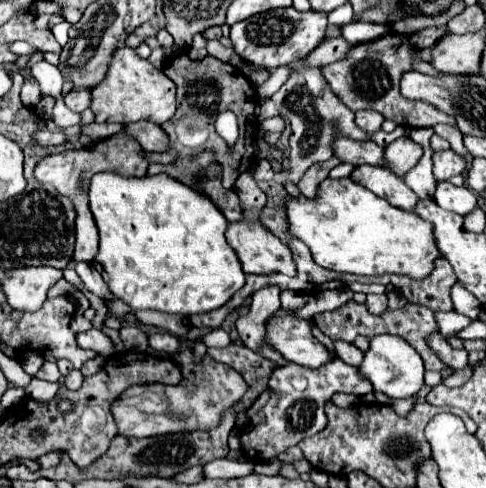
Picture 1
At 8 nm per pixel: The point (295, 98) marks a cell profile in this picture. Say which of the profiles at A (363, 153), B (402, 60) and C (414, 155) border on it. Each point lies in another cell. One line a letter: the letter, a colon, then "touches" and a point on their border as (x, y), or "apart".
A: touches (355, 139)
B: touches (334, 92)
C: touches (395, 140)

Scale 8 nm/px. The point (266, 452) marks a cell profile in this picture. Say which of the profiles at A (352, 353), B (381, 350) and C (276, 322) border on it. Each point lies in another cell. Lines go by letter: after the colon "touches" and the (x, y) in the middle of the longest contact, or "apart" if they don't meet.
A: touches (345, 362)
B: touches (363, 379)
C: touches (309, 366)

